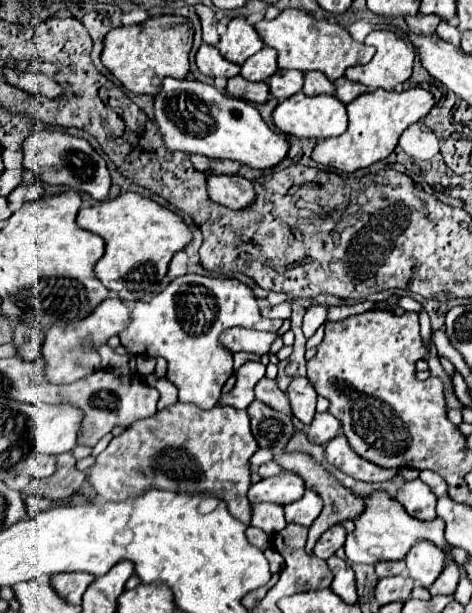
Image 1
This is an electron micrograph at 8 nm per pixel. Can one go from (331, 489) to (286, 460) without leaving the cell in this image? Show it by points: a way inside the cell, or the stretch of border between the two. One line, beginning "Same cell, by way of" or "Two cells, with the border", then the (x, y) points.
Same cell, by way of (308, 474)

